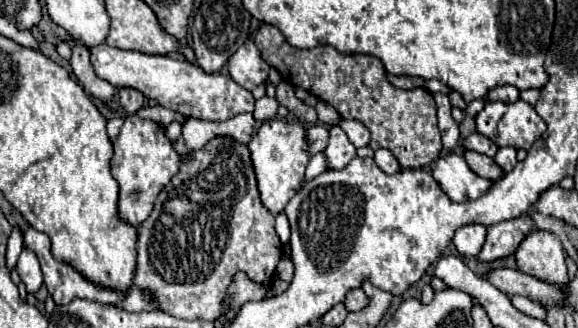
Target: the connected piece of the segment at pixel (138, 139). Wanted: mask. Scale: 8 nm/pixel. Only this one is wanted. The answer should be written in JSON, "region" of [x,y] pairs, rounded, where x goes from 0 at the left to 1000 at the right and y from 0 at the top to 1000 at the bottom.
{"region":[[[228,348],[218,354],[204,427],[197,427],[197,482],[194,482],[194,537],[208,561],[208,665],[221,683],[242,689],[263,646],[273,585],[294,555],[308,524],[308,470],[298,451],[298,433],[284,415],[284,396],[260,366],[246,366]]]}

